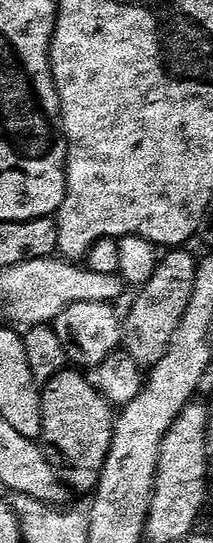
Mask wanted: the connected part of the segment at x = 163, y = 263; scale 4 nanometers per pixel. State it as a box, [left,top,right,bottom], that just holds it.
[123,250,197,370]

